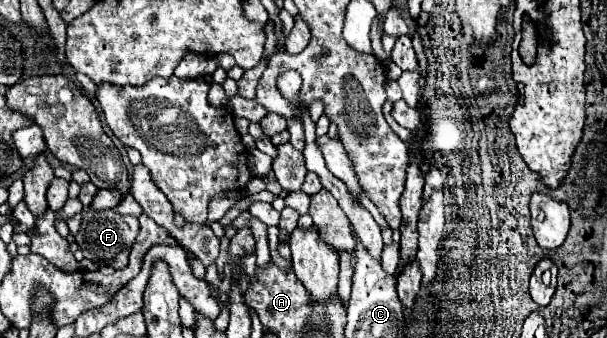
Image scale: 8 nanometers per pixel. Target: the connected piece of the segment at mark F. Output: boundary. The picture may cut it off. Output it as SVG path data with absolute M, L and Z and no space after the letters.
M86 210L76 234L76 244L82 248L84 258L94 262L96 266L110 266L114 270L120 270L128 264L128 254L138 236L138 230L138 218L134 216L122 216L114 210Z

